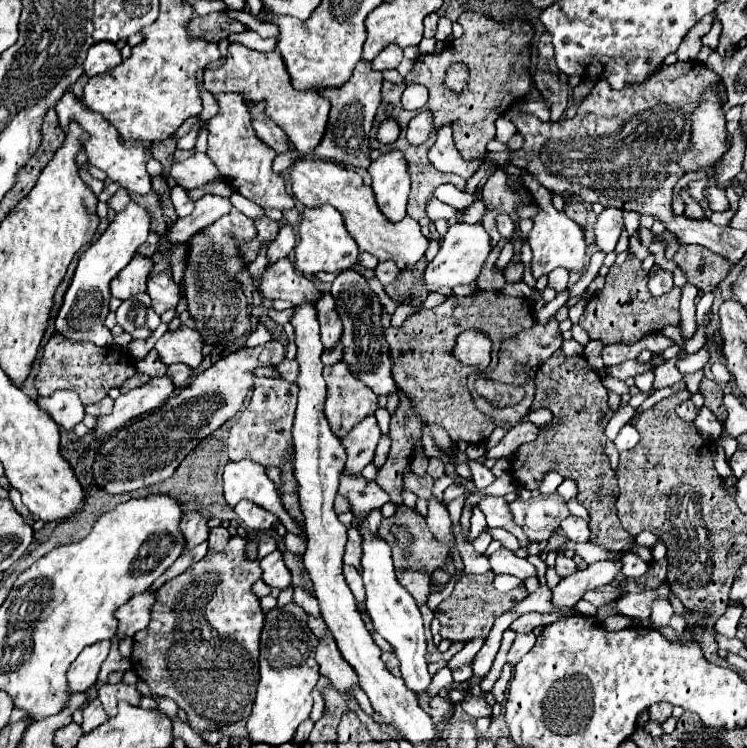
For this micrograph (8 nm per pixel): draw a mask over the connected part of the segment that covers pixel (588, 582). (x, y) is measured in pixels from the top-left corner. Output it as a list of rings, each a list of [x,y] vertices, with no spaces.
[[[602,560],[590,564],[586,570],[578,570],[568,578],[562,578],[560,584],[552,590],[552,604],[556,608],[574,608],[588,590],[596,590],[612,584],[620,568],[622,568],[620,562]]]

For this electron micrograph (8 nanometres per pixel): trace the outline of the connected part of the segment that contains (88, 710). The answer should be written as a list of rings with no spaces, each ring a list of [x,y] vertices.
[[[94,698],[86,708],[84,708],[84,722],[82,722],[82,730],[90,732],[94,728],[98,728],[100,724],[104,724],[108,720],[108,714],[104,712],[102,704],[98,698]]]

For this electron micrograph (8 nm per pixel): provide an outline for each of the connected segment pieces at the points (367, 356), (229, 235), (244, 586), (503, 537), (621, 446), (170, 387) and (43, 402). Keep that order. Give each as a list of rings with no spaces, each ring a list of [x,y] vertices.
[[[354,270],[342,272],[334,282],[332,282],[332,296],[336,300],[338,314],[344,324],[342,332],[342,344],[344,344],[344,362],[354,368],[358,378],[372,388],[374,394],[394,394],[398,392],[396,382],[392,380],[392,362],[388,356],[388,342],[384,338],[384,328],[380,324],[382,320],[382,304],[378,296],[370,290],[366,278]]]
[[[233,207],[228,215],[222,216],[212,226],[190,238],[188,264],[184,268],[182,288],[188,300],[190,316],[194,318],[196,330],[206,344],[218,346],[234,342],[242,338],[244,332],[250,328],[246,296],[236,282],[236,274],[244,270],[244,262],[236,250],[236,240],[252,240],[254,236],[254,222]]]
[[[232,536],[224,552],[208,552],[200,562],[168,580],[158,590],[148,628],[134,636],[134,650],[130,656],[132,670],[138,678],[148,682],[152,694],[172,698],[178,708],[186,710],[188,722],[196,732],[218,730],[220,726],[250,716],[258,686],[258,652],[264,626],[264,612],[250,588],[260,576],[258,560],[246,560],[246,540],[242,536]]]
[[[486,528],[492,535],[494,540],[501,542],[502,546],[513,552],[517,551],[520,548],[517,538],[510,534],[510,532],[501,529],[501,528]]]
[[[626,424],[626,426],[620,430],[620,434],[616,436],[614,446],[616,446],[618,452],[624,452],[624,450],[634,448],[636,442],[638,442],[638,432],[636,432],[636,428],[630,426],[630,424]]]
[[[164,374],[164,376],[150,378],[140,388],[134,388],[134,390],[128,390],[128,392],[120,394],[118,400],[114,402],[112,414],[98,418],[94,434],[96,436],[116,434],[116,430],[122,428],[128,420],[160,408],[170,398],[172,392],[174,392],[174,384]]]
[[[58,390],[50,398],[38,398],[38,406],[44,408],[52,420],[66,430],[72,430],[84,418],[84,406],[70,390]]]

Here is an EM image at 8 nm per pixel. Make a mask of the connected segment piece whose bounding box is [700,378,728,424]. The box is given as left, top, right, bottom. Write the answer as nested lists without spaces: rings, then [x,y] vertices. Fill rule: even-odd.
[[[704,378],[702,384],[700,384],[700,394],[704,396],[704,406],[710,408],[714,412],[714,416],[724,424],[726,422],[726,408],[722,404],[722,398],[724,398],[724,390],[722,386],[716,382],[716,380],[708,380]]]

